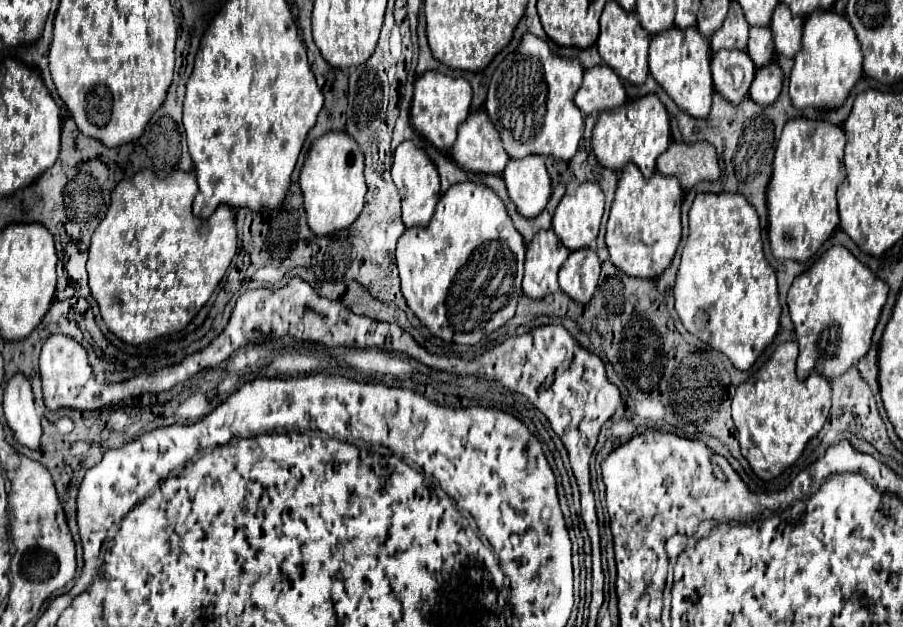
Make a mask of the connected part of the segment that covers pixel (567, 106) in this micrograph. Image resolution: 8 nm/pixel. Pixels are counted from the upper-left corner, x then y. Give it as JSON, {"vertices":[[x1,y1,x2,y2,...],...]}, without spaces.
{"vertices":[[526,34,520,46,502,60,502,64,492,74,484,110,492,120,494,128,498,130,510,158,540,154,554,156,558,160,570,160,576,154,584,134,584,116,574,104,574,94,582,84,582,74,584,68,578,60,566,60,556,56,542,38,536,38,532,34]]}

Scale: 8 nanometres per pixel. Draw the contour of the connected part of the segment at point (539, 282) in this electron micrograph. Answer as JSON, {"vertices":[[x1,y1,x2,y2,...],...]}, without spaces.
{"vertices":[[540,230,526,248,526,270,522,290,528,298,544,298,558,292,558,272,570,250,554,230]]}

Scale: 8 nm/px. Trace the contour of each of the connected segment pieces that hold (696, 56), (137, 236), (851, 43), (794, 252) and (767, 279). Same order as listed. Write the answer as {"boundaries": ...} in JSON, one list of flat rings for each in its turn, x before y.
{"boundaries":[[[670,28,666,34,656,34,650,40,648,50,649,74,664,88,664,92,676,102,676,106,694,116,706,118,710,114,712,104,712,74,710,74,710,44,698,34,696,28,678,30]],[[150,170,138,172,136,176,118,182,112,192,112,202,106,218,98,224,92,236,90,258,86,264,90,290,100,306,100,314,108,330,128,344,138,346,158,336,183,330,216,290,236,254,234,212,228,206,220,206,214,216,200,220,192,214,194,194,194,172,178,170,168,178,158,178]],[[814,10,804,24,802,50,794,58,790,76,790,100,796,108,840,108,850,90,862,76,862,52,860,42,854,38,854,30,846,16,832,10]],[[794,118,786,122,782,136,776,146,774,164,772,164,772,178,768,186,768,238,772,254,778,260,808,260,838,228,838,202,836,192,840,184,846,180,844,168,844,148,846,136,841,126,834,126,822,120,806,120]],[[700,192,690,208,690,234,682,250,682,262,674,286,676,312,684,328,730,358,738,370,748,370,772,344,780,326,776,272,764,258,758,214,742,194]]]}

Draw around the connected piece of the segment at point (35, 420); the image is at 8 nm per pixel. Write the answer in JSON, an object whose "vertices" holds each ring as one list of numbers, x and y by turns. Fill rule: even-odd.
{"vertices":[[16,374,12,380,8,380,4,388,4,414,14,438,22,446,40,450,42,418,36,410,30,382,22,374]]}

